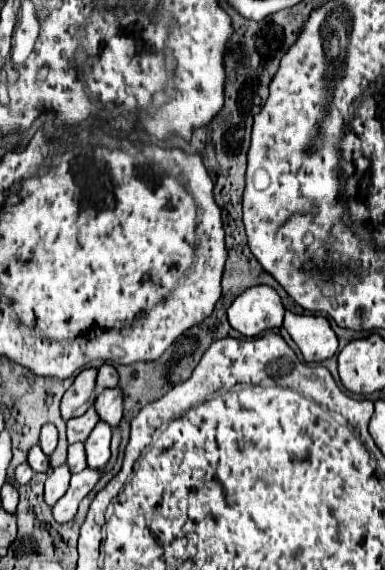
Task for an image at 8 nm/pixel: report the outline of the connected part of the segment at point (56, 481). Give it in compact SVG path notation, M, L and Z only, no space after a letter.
M66 464L56 466L46 480L46 490L44 490L44 498L50 506L54 506L62 494L68 490L68 482L70 482L70 468Z

